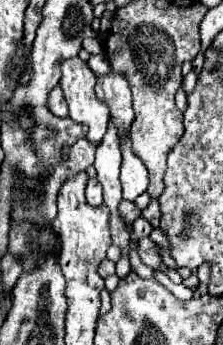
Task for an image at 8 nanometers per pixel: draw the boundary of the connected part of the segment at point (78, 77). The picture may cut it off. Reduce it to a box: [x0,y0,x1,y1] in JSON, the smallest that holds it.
[58,56,110,142]

